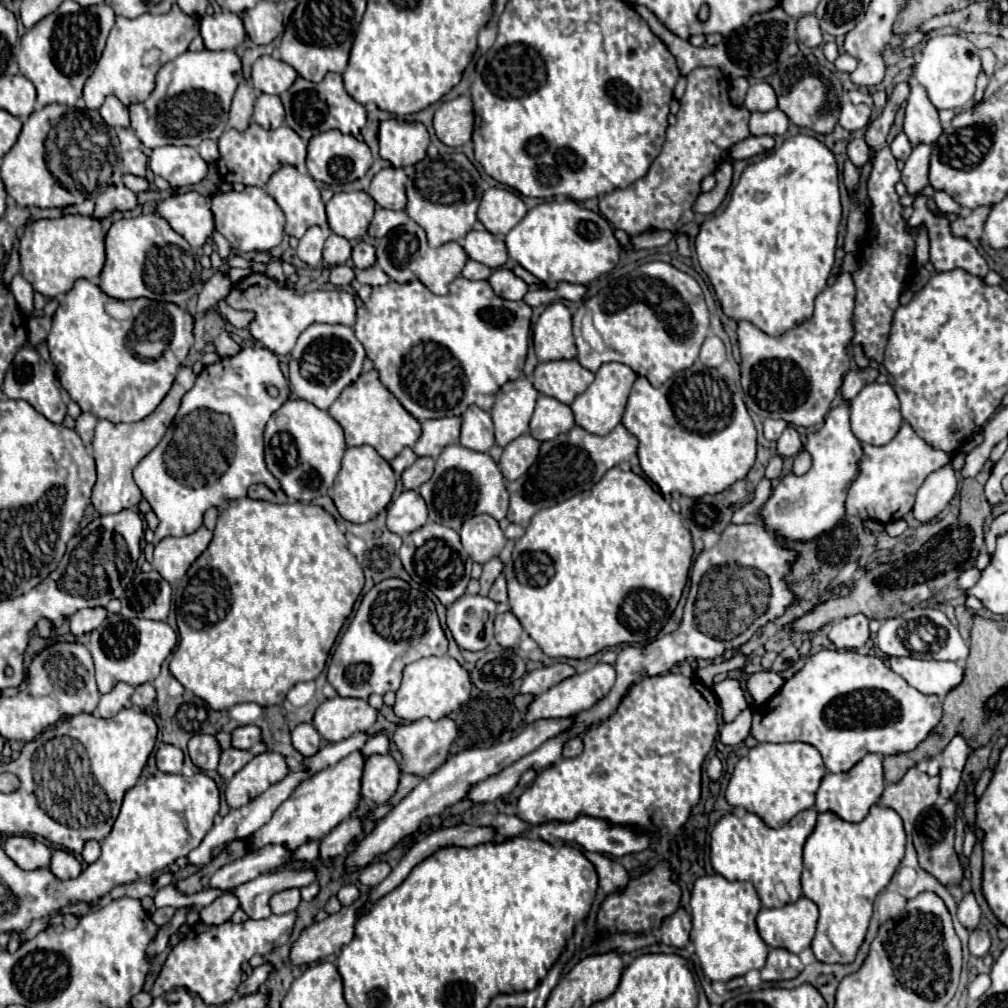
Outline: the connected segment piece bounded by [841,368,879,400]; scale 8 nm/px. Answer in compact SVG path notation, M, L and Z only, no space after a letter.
M863 368L863 370L849 370L843 378L843 386L841 386L841 394L843 398L851 400L857 396L857 392L865 386L865 384L871 384L875 382L879 376L879 370L873 370L873 368Z

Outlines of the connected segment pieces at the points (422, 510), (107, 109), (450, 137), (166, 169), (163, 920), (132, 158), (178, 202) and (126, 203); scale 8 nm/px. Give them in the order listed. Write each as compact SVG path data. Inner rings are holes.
M403 490L397 500L387 506L387 528L399 536L415 532L427 522L427 506L415 490Z
M107 96L107 100L103 102L99 114L103 116L103 120L109 126L119 126L119 128L129 128L129 108L123 106L115 96Z
M459 96L455 100L443 102L435 116L435 134L447 146L463 146L471 140L473 132L473 104L469 96Z
M161 146L155 148L149 166L153 174L163 176L171 188L193 186L207 176L207 162L191 146Z
M167 906L167 908L161 908L161 910L157 908L151 918L153 918L153 922L155 922L157 926L163 926L163 924L167 924L167 922L171 920L173 914L175 914L175 908L169 908L169 906Z
M135 148L135 150L123 152L122 163L123 173L143 176L143 174L145 174L145 164L147 164L147 156L143 154L143 150L141 150L141 148Z
M199 192L171 196L163 200L157 210L193 248L201 248L215 232L211 198Z
M111 186L103 194L97 196L93 216L95 218L105 218L115 210L125 212L125 210L133 210L135 206L137 206L137 194L135 192L131 192L125 186Z

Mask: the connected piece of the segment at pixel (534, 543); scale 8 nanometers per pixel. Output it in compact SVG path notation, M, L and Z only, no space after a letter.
M615 466L591 490L575 494L569 500L555 504L551 508L543 508L533 516L531 524L527 526L525 536L515 542L513 580L507 582L509 608L519 618L523 630L539 644L539 648L547 656L553 656L553 658L587 658L587 656L593 656L593 654L597 654L605 648L617 646L617 644L643 646L643 644L649 644L651 640L655 640L657 634L661 632L661 628L665 626L665 622L671 618L671 614L681 598L681 592L687 584L691 556L693 556L693 542L691 542L689 530L681 522L681 516L671 510L671 506L663 500L663 496L645 478L633 474L631 470L621 470L619 466Z

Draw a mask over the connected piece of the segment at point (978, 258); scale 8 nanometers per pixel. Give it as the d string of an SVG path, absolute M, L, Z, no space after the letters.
M917 194L915 200L913 200L913 216L907 220L907 226L917 232L919 228L927 228L927 234L929 234L929 262L935 266L935 272L947 272L947 270L955 270L955 268L961 268L973 276L979 276L983 278L989 268L987 268L987 262L983 260L983 256L977 252L977 248L967 240L967 238L959 238L951 232L951 222L947 218L939 218L935 216L931 210L929 210L929 204L927 204L927 196L923 194Z

